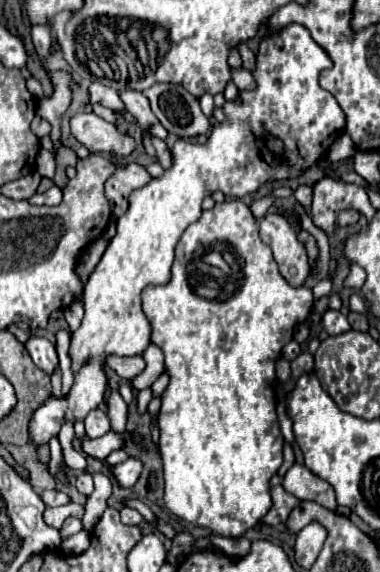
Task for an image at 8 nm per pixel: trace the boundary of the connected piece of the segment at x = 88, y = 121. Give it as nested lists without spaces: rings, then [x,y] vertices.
[[[80,112],[72,116],[70,128],[74,138],[94,154],[112,154],[112,156],[130,156],[136,148],[136,140],[118,130],[114,124],[102,120],[94,112]]]

